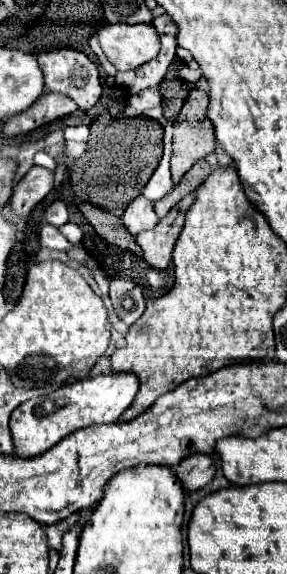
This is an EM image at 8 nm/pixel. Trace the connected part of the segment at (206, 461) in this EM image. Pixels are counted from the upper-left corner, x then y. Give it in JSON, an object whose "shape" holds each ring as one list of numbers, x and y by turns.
{"shape":[[192,454,184,458,184,462,180,462,180,466,176,468,176,474,186,490,196,490,206,486,214,478,214,472,216,466,212,454]]}

